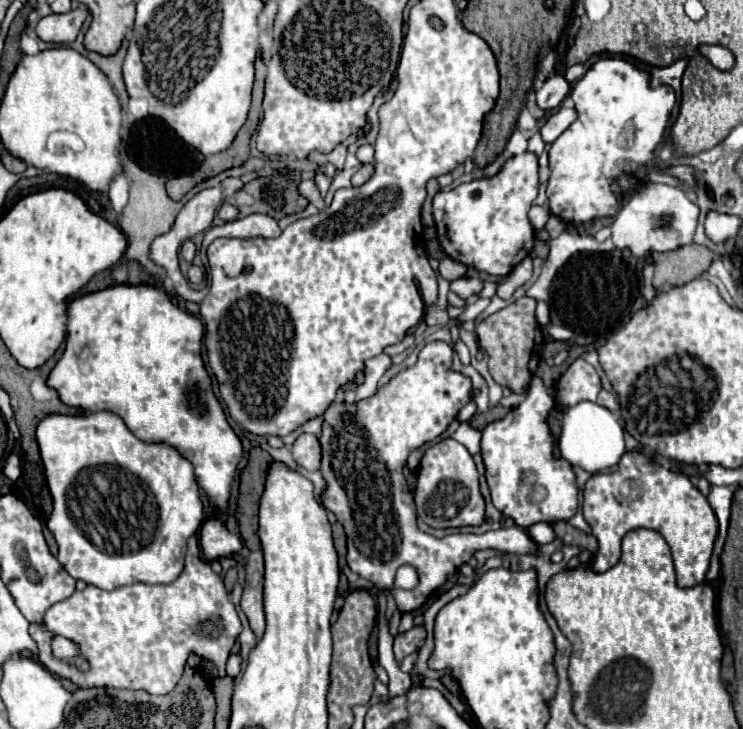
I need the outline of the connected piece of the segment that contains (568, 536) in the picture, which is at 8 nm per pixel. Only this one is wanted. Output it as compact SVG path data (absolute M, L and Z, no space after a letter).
M556 522L556 524L554 524L554 532L556 532L556 536L558 536L564 544L572 544L572 546L578 546L578 548L586 548L586 550L590 550L590 552L596 552L596 550L598 550L598 542L596 542L594 536L584 534L582 530L572 528L572 526L566 524L566 522Z

